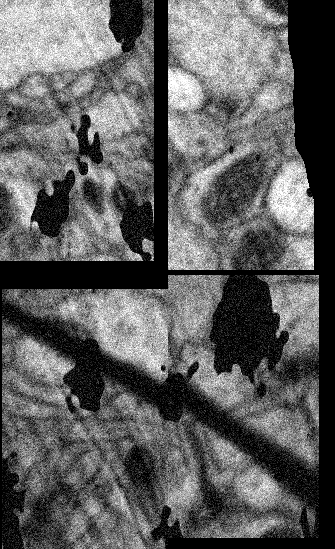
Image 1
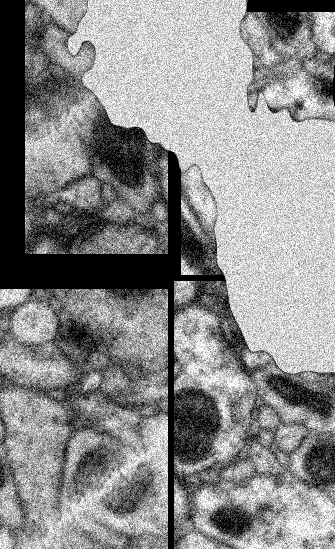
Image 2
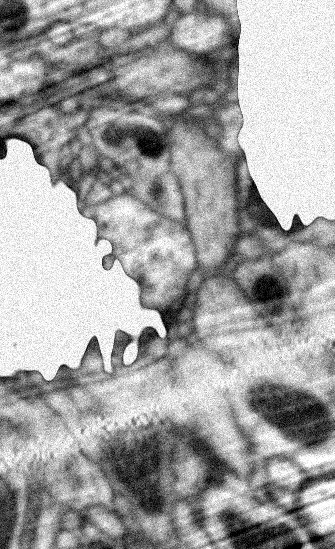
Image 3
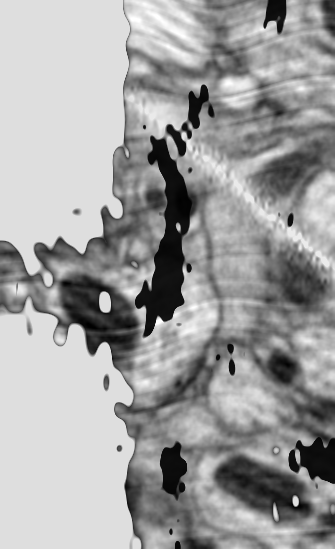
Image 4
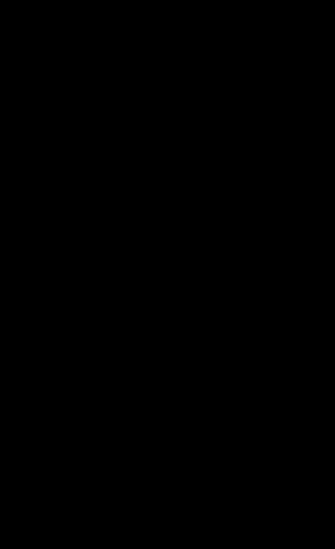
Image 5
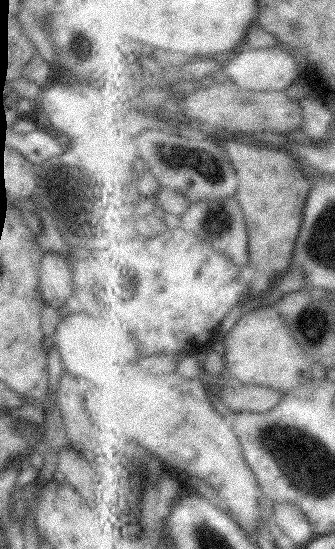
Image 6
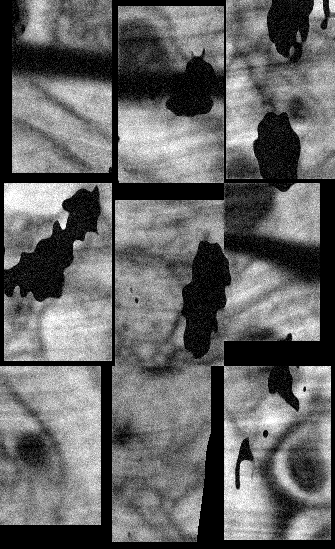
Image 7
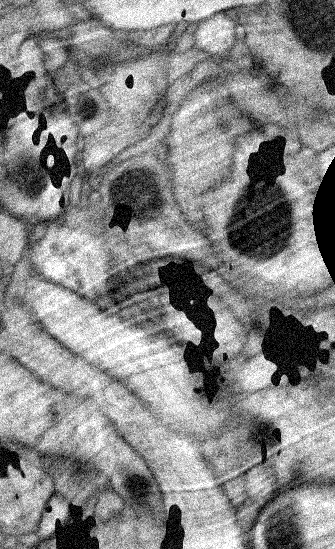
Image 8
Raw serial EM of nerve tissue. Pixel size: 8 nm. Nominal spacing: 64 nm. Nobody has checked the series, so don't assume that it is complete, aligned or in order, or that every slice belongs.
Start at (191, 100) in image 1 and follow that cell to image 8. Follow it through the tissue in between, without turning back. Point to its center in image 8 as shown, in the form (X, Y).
(216, 35)

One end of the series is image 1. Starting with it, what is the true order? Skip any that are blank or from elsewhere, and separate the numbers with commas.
1, 4, 3, 6, 2, 7, 8

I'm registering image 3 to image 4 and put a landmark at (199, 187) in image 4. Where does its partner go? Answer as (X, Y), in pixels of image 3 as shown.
(161, 133)

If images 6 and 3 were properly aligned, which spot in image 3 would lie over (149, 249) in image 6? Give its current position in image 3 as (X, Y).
(100, 219)

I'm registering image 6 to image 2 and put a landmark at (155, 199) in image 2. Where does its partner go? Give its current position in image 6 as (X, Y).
(156, 541)

